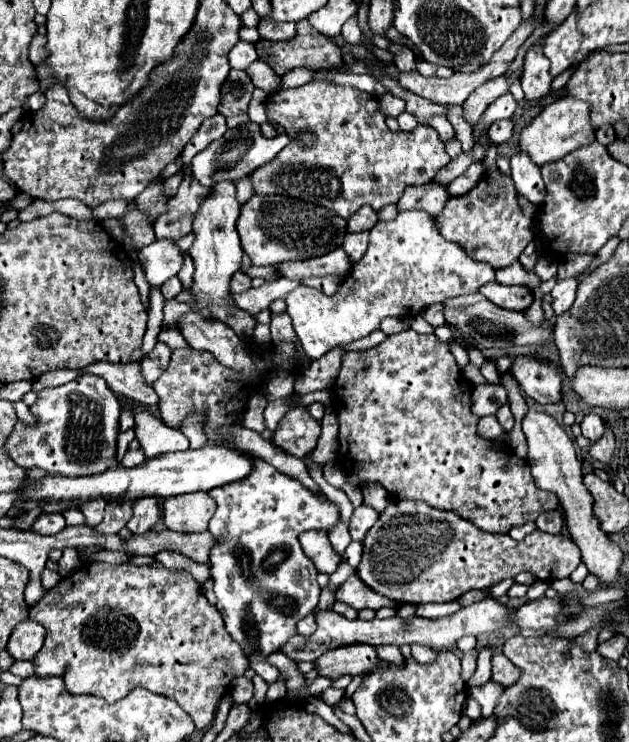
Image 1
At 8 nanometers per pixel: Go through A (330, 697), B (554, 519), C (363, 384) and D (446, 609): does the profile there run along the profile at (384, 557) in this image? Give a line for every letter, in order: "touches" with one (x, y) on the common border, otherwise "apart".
A: apart
B: touches (546, 531)
C: touches (452, 511)
D: touches (436, 602)

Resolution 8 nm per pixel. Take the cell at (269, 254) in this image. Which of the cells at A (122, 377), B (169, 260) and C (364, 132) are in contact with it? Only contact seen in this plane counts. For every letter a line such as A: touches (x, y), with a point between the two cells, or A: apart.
A: apart
B: apart
C: touches (304, 200)

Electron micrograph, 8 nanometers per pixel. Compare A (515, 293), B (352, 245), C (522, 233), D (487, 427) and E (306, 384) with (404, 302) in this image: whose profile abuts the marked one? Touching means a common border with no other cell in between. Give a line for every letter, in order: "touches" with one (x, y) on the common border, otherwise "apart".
A: touches (485, 283)
B: touches (365, 251)
C: touches (461, 247)
D: apart
E: touches (324, 354)

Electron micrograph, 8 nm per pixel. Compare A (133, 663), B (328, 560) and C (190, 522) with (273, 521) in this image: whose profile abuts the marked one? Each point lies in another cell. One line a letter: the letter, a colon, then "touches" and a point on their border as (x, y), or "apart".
A: touches (230, 634)
B: touches (302, 548)
C: touches (215, 509)

